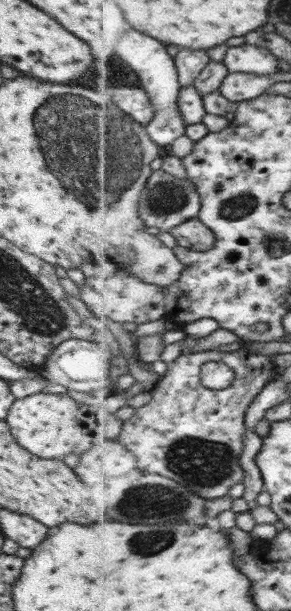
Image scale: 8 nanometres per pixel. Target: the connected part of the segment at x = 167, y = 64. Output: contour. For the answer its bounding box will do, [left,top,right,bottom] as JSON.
[112,30,188,146]

